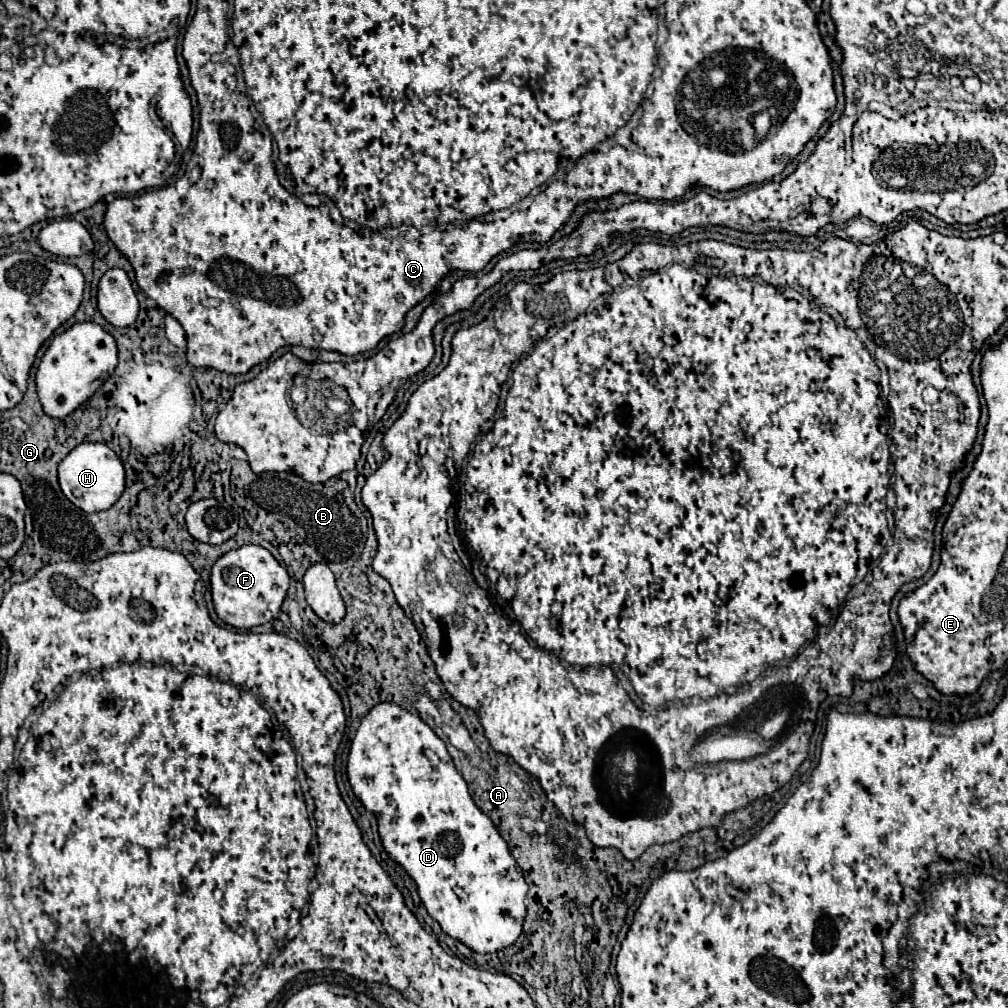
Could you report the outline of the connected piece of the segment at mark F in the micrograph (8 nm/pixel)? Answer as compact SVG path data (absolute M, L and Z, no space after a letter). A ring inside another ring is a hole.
M242 545L240 549L228 551L212 565L210 581L216 615L236 629L250 629L272 621L280 613L290 579L288 571L268 549L260 545Z

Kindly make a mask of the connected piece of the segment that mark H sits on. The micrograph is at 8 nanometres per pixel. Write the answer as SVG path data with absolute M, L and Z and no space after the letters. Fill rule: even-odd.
M80 443L58 465L60 487L68 501L86 513L110 509L124 491L124 467L120 457L106 443Z

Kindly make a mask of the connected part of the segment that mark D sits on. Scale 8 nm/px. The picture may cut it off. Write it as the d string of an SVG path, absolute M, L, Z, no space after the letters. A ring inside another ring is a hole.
M378 703L362 719L356 737L352 739L346 771L354 795L378 817L378 833L384 849L416 881L418 895L428 909L428 915L440 923L442 931L476 953L494 953L514 945L526 917L524 899L528 885L492 819L472 801L468 785L454 767L442 739L418 715L396 703ZM426 749L440 757L438 765L428 761L424 755Z

